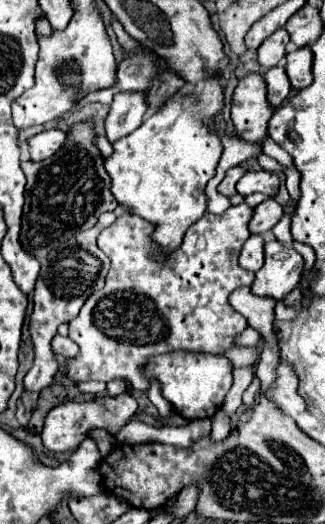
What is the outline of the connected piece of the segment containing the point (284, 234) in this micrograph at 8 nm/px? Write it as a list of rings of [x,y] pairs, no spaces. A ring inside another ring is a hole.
[[[290,198],[288,204],[284,206],[284,216],[282,216],[282,220],[280,220],[280,222],[276,224],[276,228],[272,230],[274,238],[280,240],[282,244],[290,244],[290,240],[292,240],[292,234],[290,234],[290,210],[294,210],[294,208],[292,208],[292,198]]]

